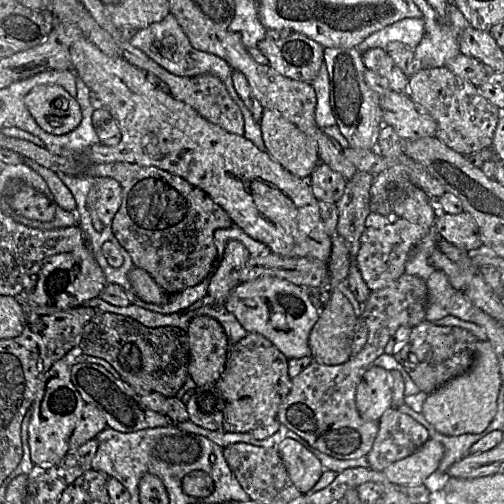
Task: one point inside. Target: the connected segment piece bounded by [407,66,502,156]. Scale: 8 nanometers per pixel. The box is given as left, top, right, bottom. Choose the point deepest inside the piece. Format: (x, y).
(466, 121)

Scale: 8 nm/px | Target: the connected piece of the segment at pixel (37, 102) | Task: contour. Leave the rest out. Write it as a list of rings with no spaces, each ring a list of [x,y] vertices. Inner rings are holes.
[[[59,85],[34,87],[24,103],[37,124],[50,134],[67,134],[82,120],[78,102]]]

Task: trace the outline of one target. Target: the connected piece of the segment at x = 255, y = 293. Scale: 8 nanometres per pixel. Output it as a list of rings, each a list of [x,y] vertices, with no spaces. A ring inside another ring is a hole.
[[[259,277],[238,284],[223,306],[244,330],[263,335],[287,359],[311,356],[308,339],[320,312],[310,303],[308,289],[276,277]]]

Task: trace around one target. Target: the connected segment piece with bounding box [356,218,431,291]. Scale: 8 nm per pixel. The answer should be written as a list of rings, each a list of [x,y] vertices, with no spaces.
[[[396,218],[382,228],[366,227],[360,238],[356,264],[368,288],[376,291],[388,287],[405,273],[405,264],[412,248],[430,230],[402,218]]]

